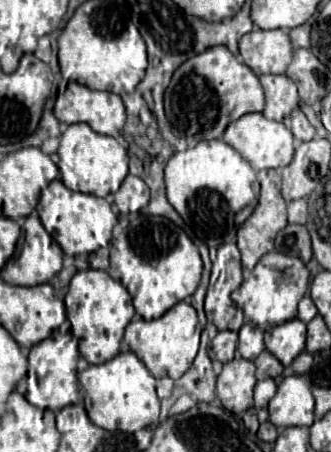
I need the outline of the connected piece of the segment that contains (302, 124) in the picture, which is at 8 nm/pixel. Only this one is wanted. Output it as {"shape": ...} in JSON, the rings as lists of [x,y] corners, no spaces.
{"shape":[[[297,108],[293,110],[287,118],[285,118],[285,126],[293,132],[293,136],[303,142],[303,140],[311,140],[315,136],[315,128],[309,124],[309,120],[305,118],[305,114]]]}

